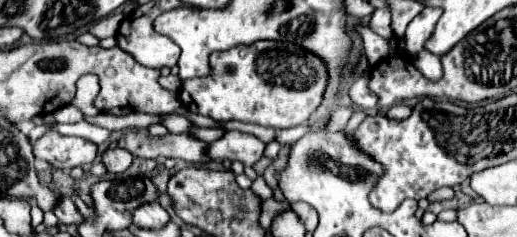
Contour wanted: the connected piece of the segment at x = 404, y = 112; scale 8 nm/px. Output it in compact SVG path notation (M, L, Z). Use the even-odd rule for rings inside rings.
M394 105L394 107L390 107L388 109L388 113L386 113L386 117L388 119L396 119L396 121L402 121L402 119L408 119L410 117L410 107L408 105Z

